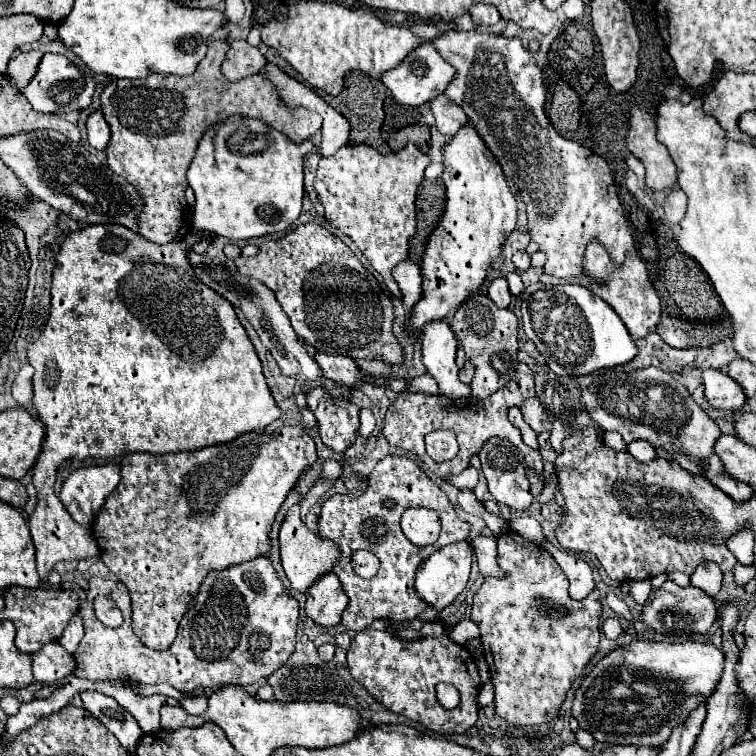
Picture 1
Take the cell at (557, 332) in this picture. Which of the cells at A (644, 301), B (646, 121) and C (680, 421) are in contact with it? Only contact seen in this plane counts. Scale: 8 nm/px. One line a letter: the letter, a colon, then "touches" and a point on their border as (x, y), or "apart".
A: touches (608, 305)
B: apart
C: touches (604, 368)

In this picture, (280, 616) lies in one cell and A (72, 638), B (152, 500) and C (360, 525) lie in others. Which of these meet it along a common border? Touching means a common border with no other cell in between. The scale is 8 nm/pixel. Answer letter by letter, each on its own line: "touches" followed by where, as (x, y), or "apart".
A: touches (83, 635)
B: touches (186, 608)
C: apart

